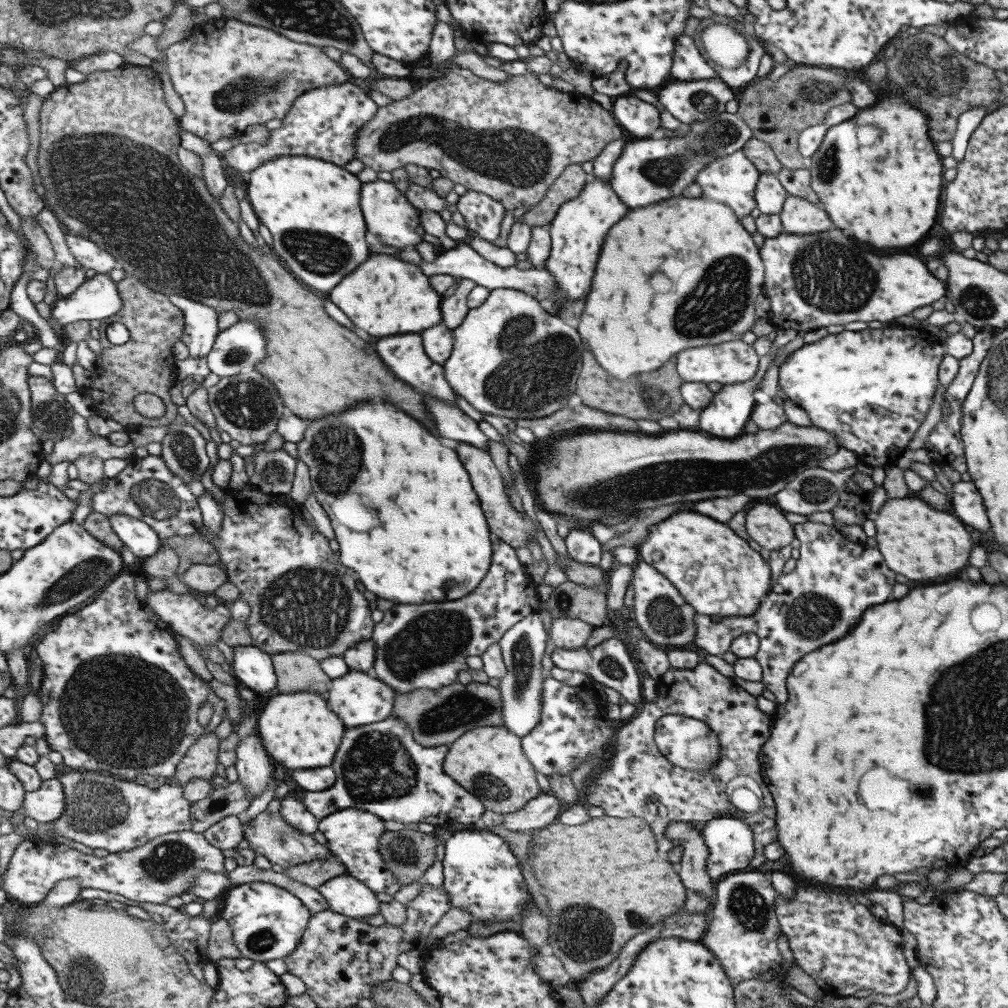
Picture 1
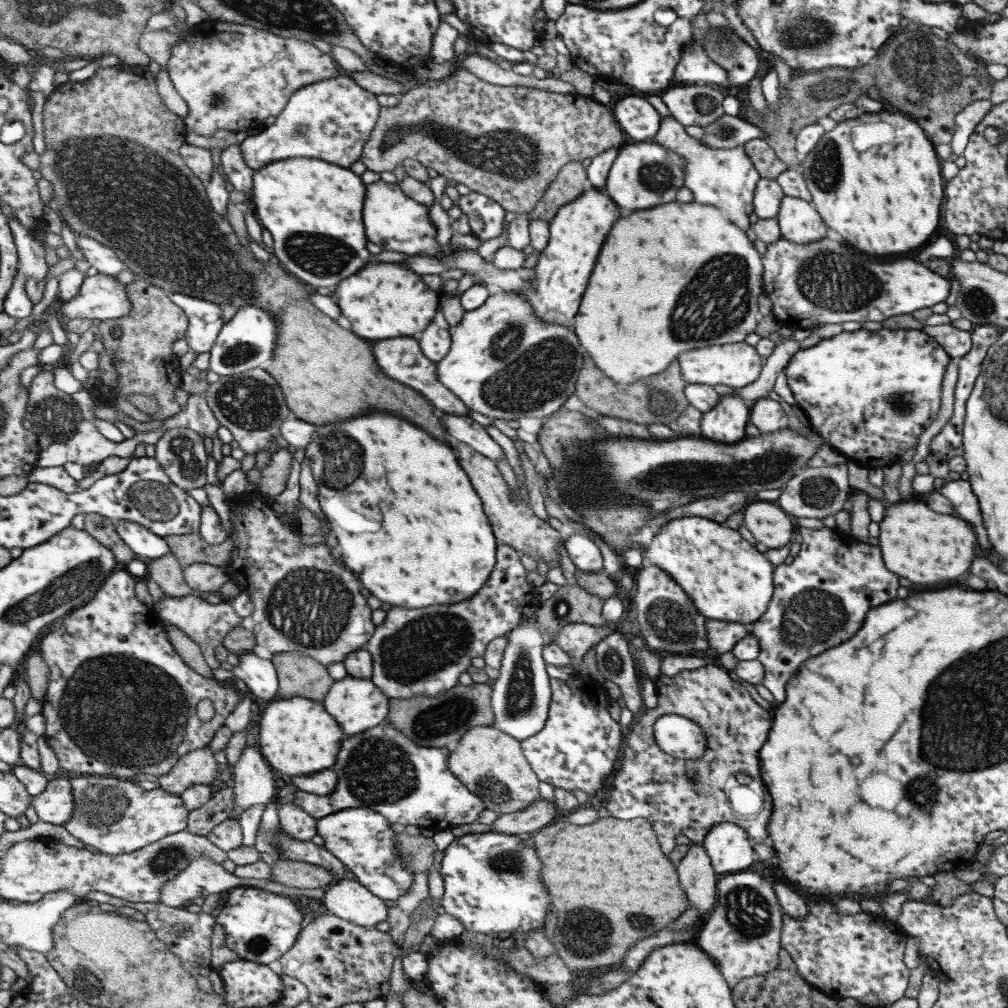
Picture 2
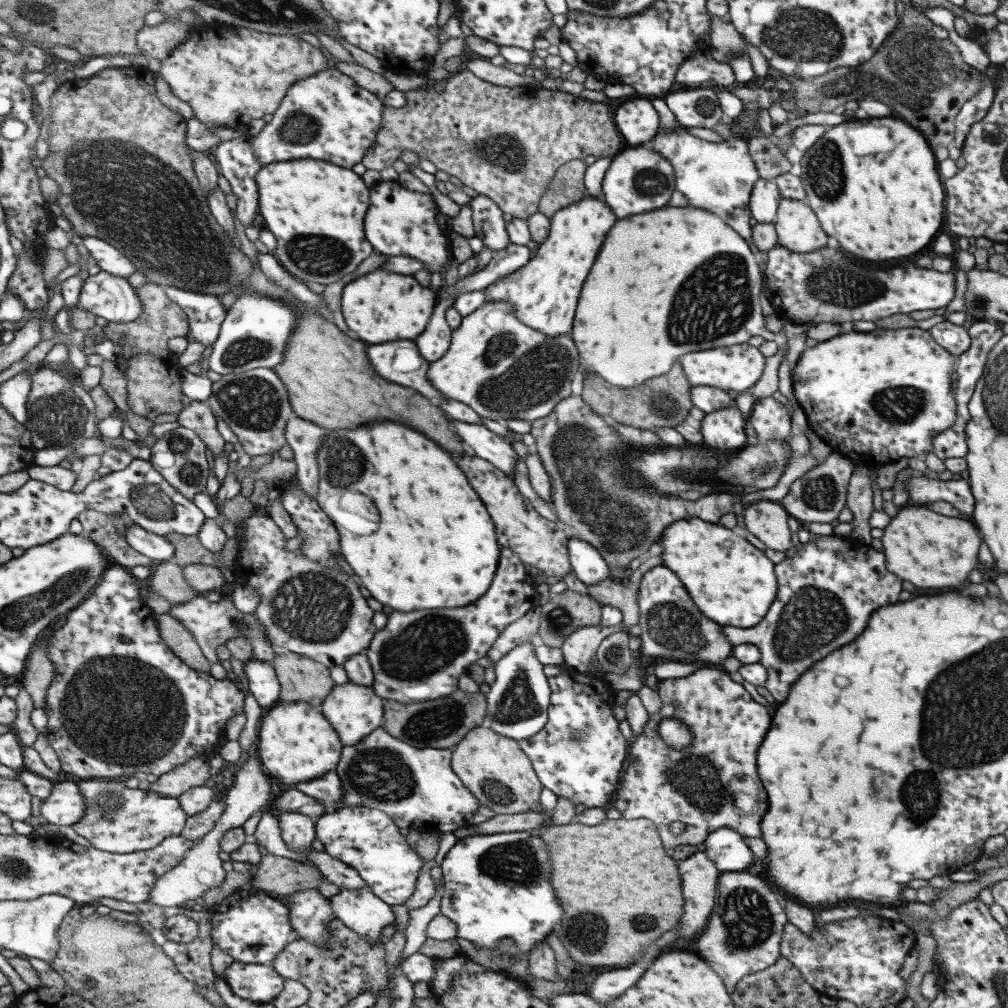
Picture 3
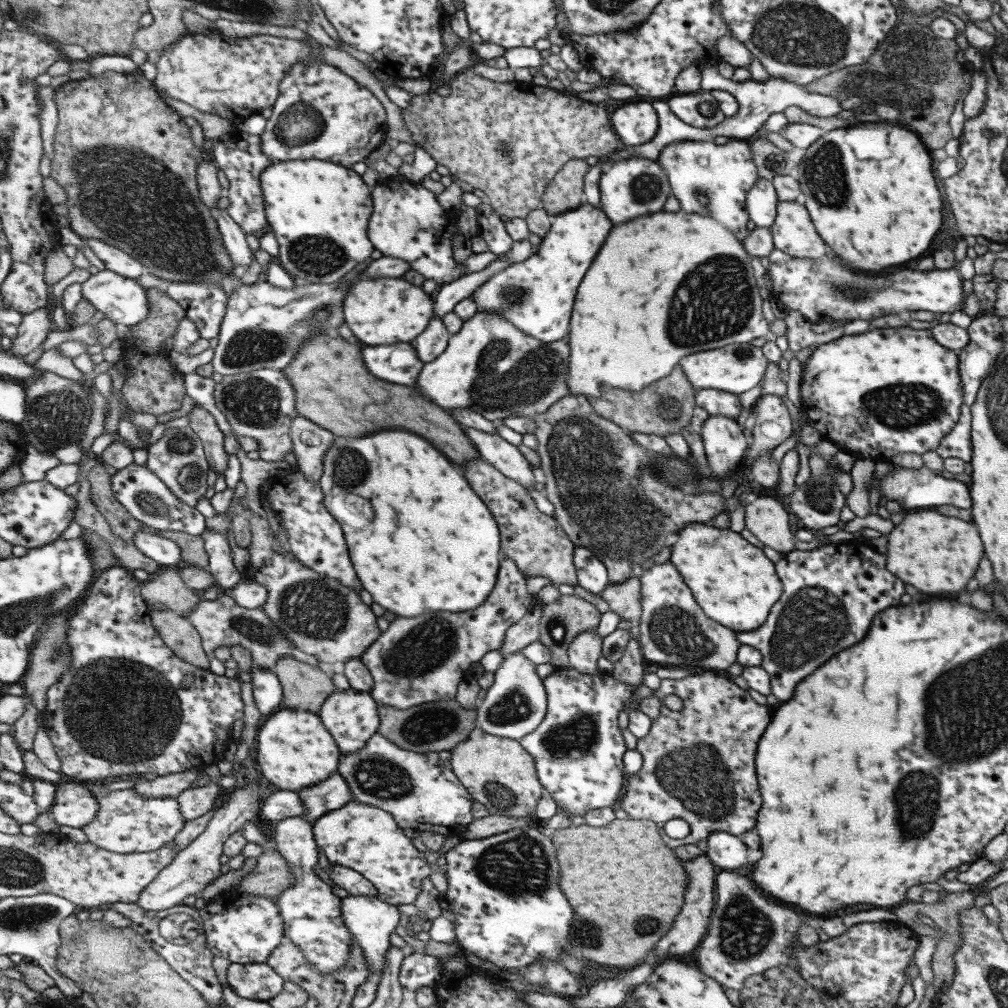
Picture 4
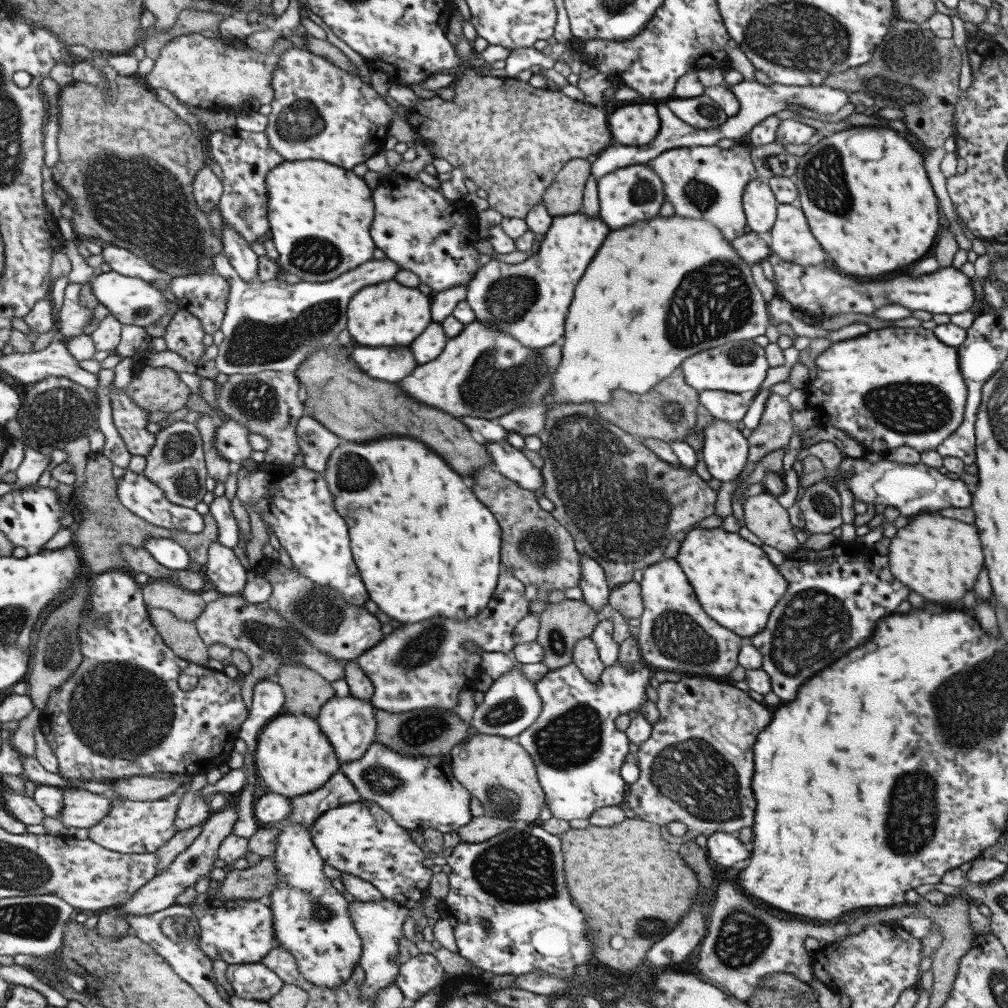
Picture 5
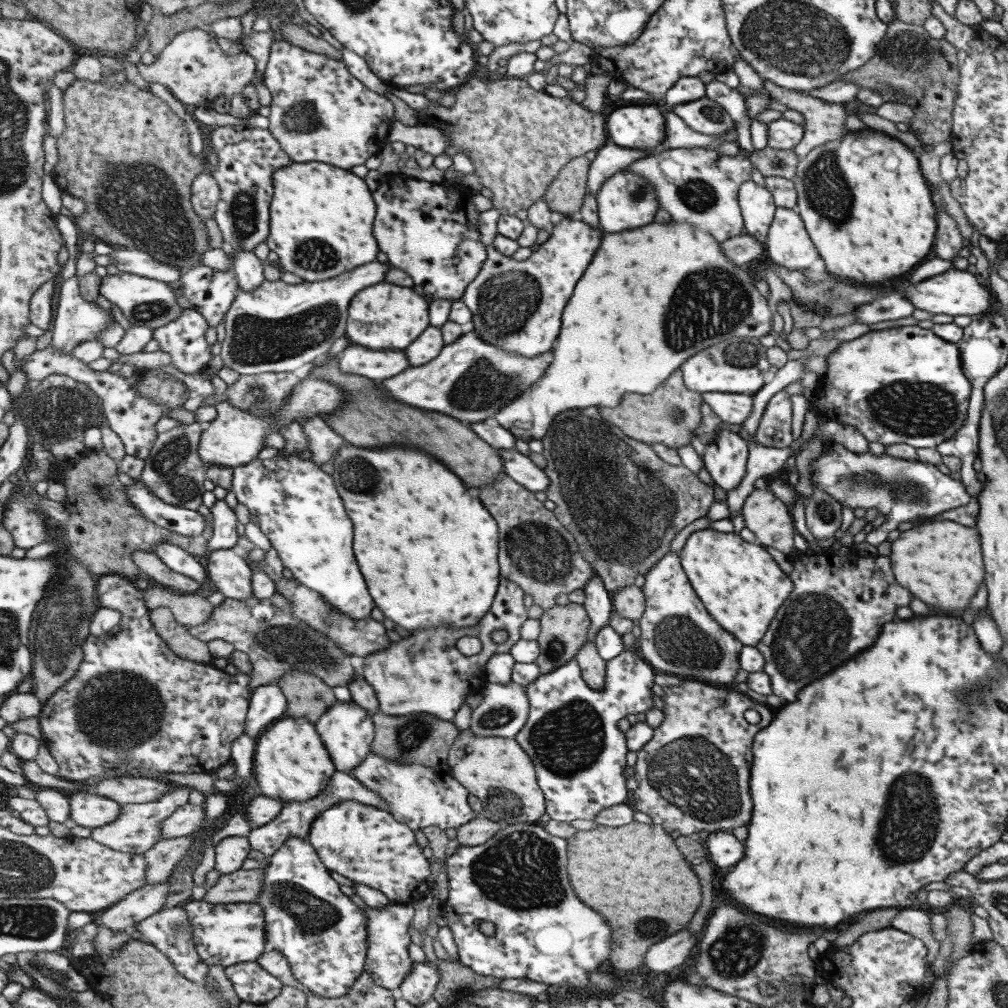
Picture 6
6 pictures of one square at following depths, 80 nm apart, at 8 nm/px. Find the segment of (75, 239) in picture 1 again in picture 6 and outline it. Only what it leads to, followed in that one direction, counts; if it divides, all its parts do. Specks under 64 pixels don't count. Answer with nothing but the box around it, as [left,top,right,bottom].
[108,247,183,283]

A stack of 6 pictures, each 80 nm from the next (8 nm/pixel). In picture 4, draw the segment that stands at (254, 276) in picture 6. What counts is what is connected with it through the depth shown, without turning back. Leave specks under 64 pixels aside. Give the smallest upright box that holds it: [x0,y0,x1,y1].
[213,205,253,272]

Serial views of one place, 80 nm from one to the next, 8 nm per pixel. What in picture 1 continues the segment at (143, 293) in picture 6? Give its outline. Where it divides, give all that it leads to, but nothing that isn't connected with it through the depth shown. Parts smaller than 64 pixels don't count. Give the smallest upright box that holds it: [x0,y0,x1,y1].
[49,274,121,325]

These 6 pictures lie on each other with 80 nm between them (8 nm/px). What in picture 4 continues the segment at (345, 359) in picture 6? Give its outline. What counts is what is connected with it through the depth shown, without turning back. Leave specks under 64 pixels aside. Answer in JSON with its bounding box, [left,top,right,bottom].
[361,344,422,387]

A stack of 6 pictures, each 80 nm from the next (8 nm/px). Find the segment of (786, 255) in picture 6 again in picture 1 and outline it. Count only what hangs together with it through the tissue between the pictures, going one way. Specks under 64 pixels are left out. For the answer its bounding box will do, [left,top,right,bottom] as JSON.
[778,195,832,234]

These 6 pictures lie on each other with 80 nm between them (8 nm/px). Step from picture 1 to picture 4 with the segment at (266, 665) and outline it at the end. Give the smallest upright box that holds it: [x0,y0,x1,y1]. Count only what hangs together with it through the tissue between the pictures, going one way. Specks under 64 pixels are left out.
[250,666,282,718]

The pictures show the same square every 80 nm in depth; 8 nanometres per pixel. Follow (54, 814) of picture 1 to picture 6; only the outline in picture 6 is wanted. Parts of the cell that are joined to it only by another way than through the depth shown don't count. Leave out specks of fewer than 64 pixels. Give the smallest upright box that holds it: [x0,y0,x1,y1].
[69,791,120,829]

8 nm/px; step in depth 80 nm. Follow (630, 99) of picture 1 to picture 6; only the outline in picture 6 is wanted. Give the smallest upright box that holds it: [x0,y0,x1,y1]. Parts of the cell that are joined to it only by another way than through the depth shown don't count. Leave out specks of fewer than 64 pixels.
[605,104,664,154]

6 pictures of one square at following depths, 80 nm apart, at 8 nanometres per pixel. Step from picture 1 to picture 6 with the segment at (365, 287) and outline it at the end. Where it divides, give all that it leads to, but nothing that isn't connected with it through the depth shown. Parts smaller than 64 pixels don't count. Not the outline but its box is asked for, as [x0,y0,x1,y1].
[345,281,427,350]

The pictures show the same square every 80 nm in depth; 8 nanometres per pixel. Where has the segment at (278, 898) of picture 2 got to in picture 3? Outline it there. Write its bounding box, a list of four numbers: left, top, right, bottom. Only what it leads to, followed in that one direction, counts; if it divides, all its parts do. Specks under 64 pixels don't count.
[210,887,295,965]

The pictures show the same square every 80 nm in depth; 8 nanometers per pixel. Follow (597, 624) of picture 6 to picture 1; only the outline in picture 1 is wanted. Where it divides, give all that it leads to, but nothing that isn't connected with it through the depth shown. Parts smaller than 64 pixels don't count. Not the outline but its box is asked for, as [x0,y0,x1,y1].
[563,528,600,566]

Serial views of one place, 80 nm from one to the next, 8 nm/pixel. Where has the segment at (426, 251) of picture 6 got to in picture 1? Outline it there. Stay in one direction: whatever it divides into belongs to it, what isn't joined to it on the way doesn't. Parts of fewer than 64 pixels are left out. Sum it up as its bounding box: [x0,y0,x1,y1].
[359,179,427,250]

